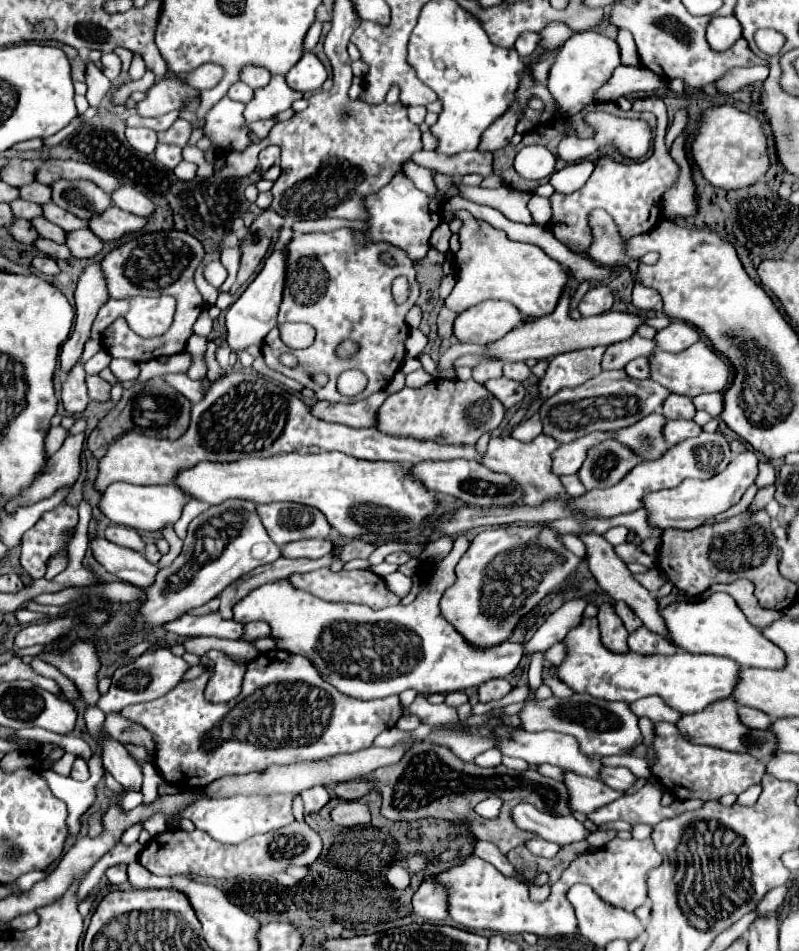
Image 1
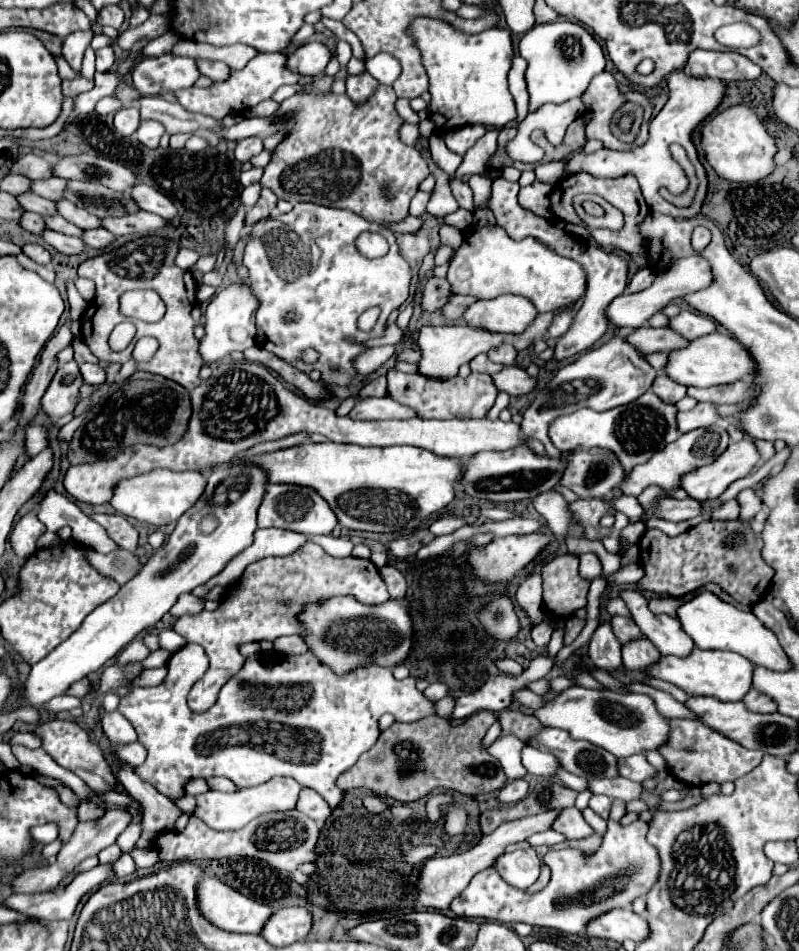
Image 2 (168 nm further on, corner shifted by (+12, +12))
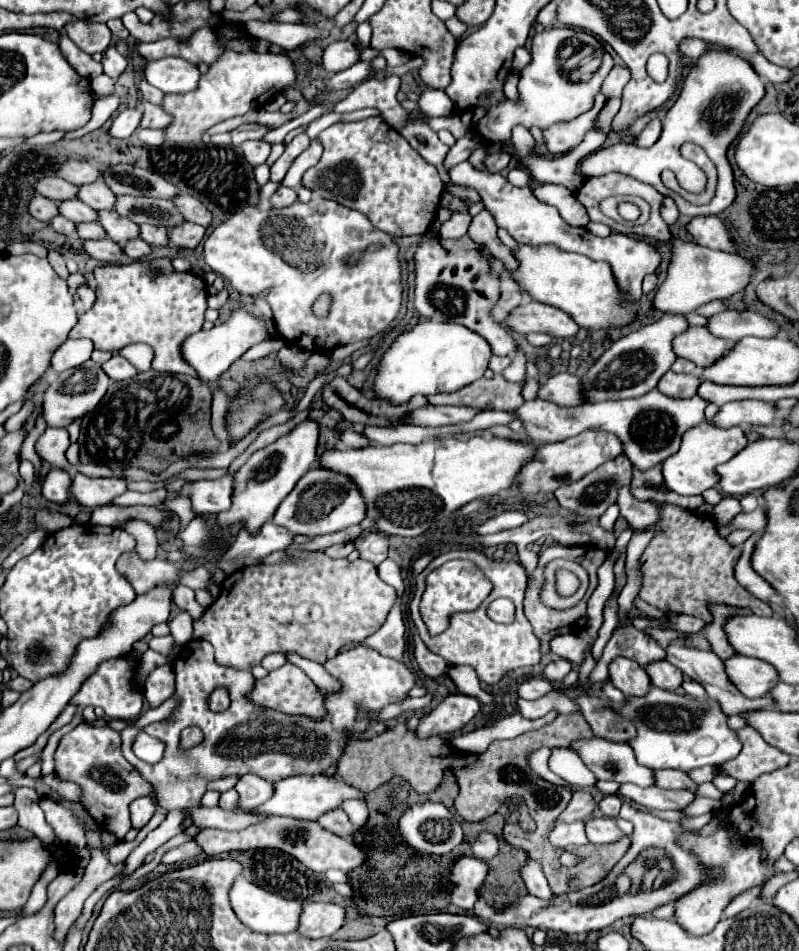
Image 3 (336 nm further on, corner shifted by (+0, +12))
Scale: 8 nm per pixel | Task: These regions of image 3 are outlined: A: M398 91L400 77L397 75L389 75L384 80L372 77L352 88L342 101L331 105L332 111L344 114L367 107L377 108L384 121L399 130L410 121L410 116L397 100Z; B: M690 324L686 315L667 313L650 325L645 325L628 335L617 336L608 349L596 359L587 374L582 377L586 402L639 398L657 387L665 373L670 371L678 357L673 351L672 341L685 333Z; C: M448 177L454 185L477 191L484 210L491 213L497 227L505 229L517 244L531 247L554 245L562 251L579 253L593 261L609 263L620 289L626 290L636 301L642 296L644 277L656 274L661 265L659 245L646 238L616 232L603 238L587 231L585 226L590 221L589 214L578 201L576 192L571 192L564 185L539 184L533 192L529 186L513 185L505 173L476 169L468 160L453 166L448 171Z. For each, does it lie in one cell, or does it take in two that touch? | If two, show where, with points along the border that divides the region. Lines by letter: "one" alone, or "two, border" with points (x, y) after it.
A: one
B: one
C: two, border (534, 192), (542, 202), (554, 207), (569, 224), (584, 228)

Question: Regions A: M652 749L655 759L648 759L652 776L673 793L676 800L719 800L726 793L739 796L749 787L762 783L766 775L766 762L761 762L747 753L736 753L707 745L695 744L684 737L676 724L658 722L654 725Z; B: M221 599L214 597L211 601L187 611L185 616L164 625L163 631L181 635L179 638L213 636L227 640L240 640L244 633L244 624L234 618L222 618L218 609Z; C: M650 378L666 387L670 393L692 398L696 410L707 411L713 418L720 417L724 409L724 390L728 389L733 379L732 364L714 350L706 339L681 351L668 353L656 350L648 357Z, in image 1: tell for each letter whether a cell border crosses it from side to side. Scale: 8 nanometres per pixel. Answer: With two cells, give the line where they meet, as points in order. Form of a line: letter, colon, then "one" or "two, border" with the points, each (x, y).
A: one
B: two, border (217, 612), (202, 614), (187, 614)
C: two, border (723, 392), (703, 392), (692, 398)

